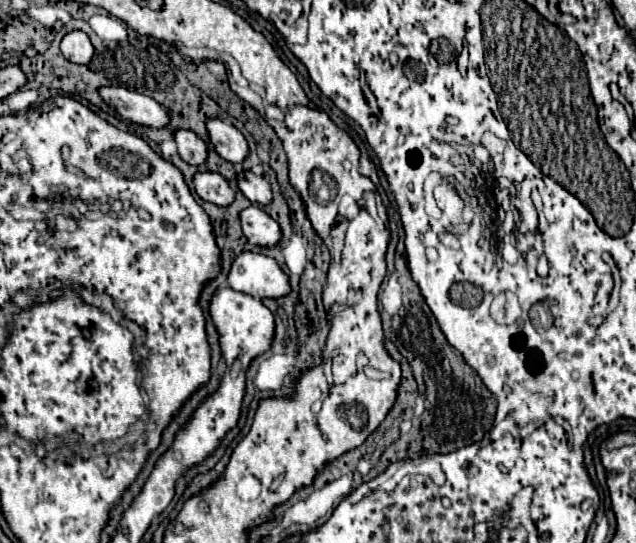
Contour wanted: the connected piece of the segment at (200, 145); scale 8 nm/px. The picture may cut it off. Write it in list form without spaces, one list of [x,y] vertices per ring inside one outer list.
[[[178,130],[174,134],[174,140],[178,146],[178,154],[184,162],[188,162],[192,166],[206,164],[208,144],[198,134],[194,134],[192,130]]]

